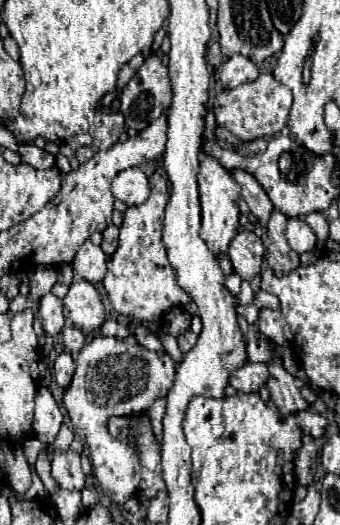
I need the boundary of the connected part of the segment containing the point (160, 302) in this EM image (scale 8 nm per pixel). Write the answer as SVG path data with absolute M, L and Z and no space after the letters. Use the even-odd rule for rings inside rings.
M153 174L151 196L141 206L131 206L123 214L119 246L109 256L107 276L103 280L103 288L111 300L111 306L117 314L125 318L133 318L137 322L149 324L161 320L161 316L173 306L187 306L191 302L189 294L177 286L175 272L169 266L165 248L161 244L163 232L163 210L169 200L169 186L161 174Z

